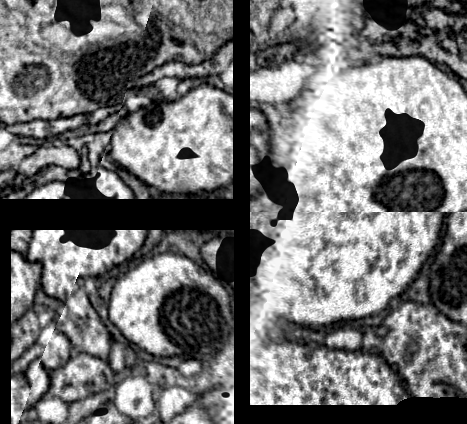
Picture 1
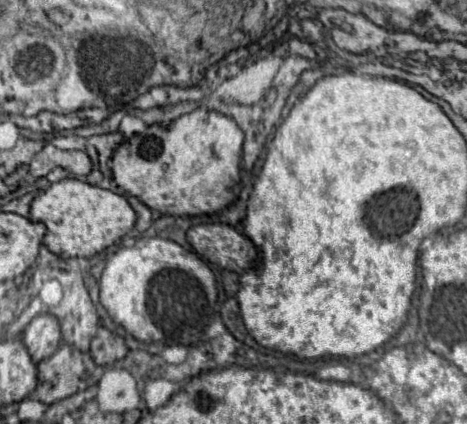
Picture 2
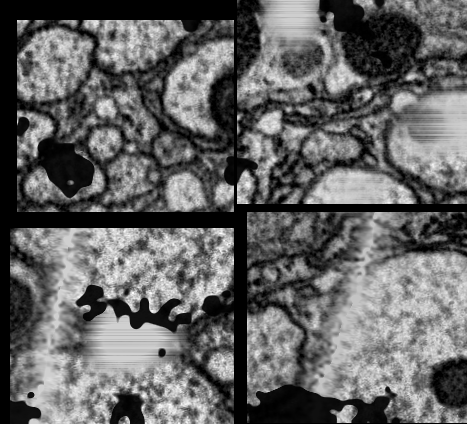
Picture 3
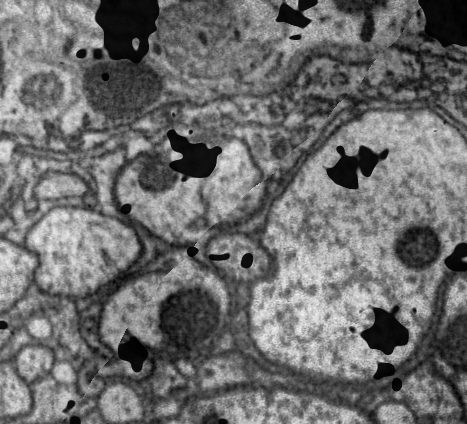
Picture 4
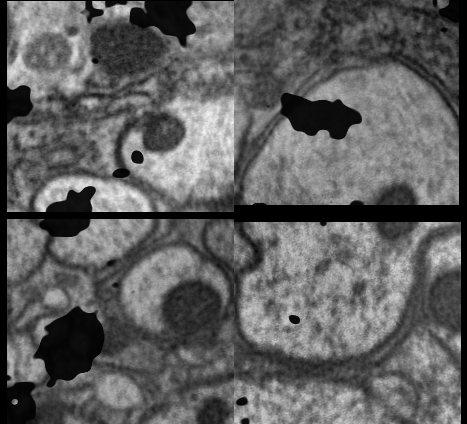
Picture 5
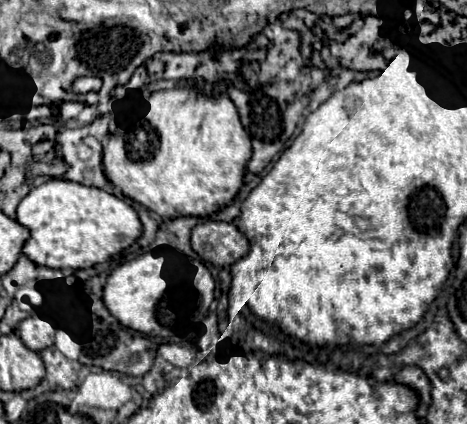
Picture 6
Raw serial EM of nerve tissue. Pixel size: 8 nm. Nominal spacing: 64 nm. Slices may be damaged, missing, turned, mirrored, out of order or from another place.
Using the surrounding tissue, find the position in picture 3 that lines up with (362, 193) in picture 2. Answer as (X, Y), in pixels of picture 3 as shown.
(420, 362)

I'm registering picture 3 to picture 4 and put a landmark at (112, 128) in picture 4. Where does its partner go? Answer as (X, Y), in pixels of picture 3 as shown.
(376, 82)

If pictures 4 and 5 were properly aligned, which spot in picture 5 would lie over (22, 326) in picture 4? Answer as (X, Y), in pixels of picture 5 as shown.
(39, 297)

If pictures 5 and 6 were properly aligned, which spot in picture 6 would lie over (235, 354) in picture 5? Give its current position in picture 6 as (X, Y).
(239, 330)

